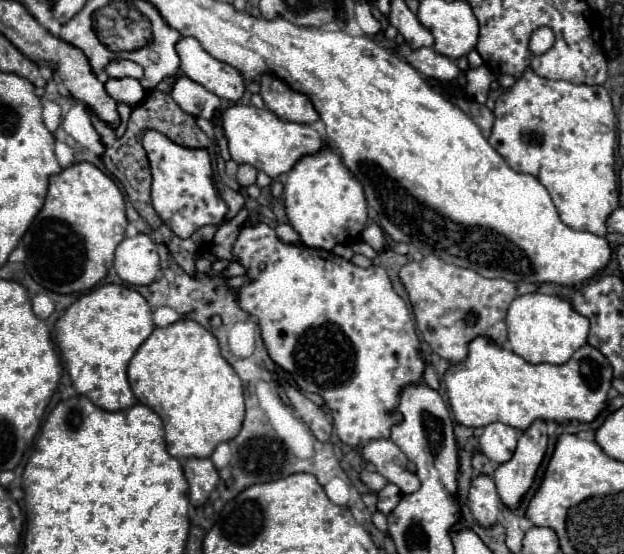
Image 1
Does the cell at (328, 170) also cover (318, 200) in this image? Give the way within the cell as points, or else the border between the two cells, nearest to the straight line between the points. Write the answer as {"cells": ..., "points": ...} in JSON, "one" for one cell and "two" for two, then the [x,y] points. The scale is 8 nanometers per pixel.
{"cells":"one","points":[[337,187]]}

